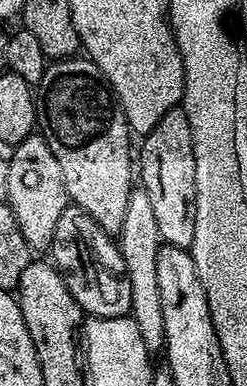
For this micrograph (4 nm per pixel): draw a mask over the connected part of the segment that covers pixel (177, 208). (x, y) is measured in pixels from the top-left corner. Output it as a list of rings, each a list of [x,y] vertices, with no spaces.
[[[182,107],[169,110],[151,132],[142,137],[143,145],[137,148],[137,176],[145,194],[149,194],[149,202],[153,206],[153,214],[157,218],[159,239],[163,244],[172,244],[178,248],[190,249],[193,242],[195,226],[195,195],[197,194],[197,166],[193,154],[193,134],[189,126],[189,118],[183,113]]]

